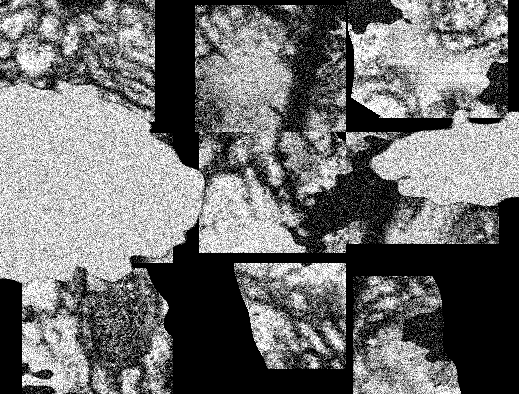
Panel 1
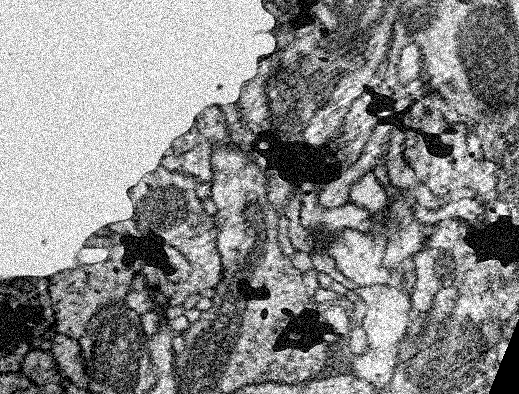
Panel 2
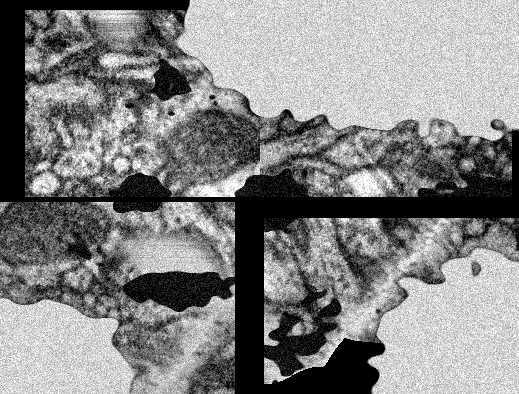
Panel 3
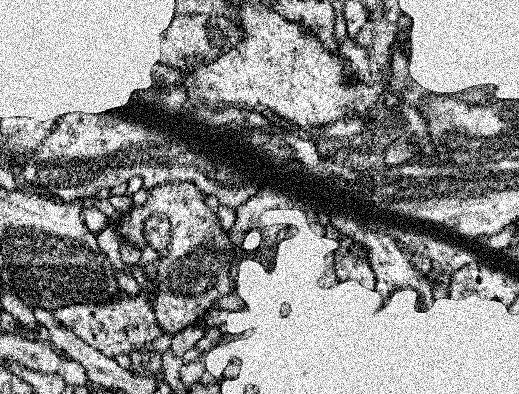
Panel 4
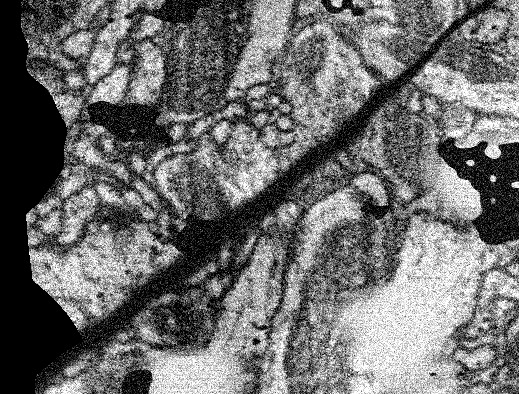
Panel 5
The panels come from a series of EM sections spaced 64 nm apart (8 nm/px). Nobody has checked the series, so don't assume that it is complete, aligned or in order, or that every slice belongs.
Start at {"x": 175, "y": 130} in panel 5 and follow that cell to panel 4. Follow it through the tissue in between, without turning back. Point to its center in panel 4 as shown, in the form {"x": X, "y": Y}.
{"x": 125, "y": 282}

